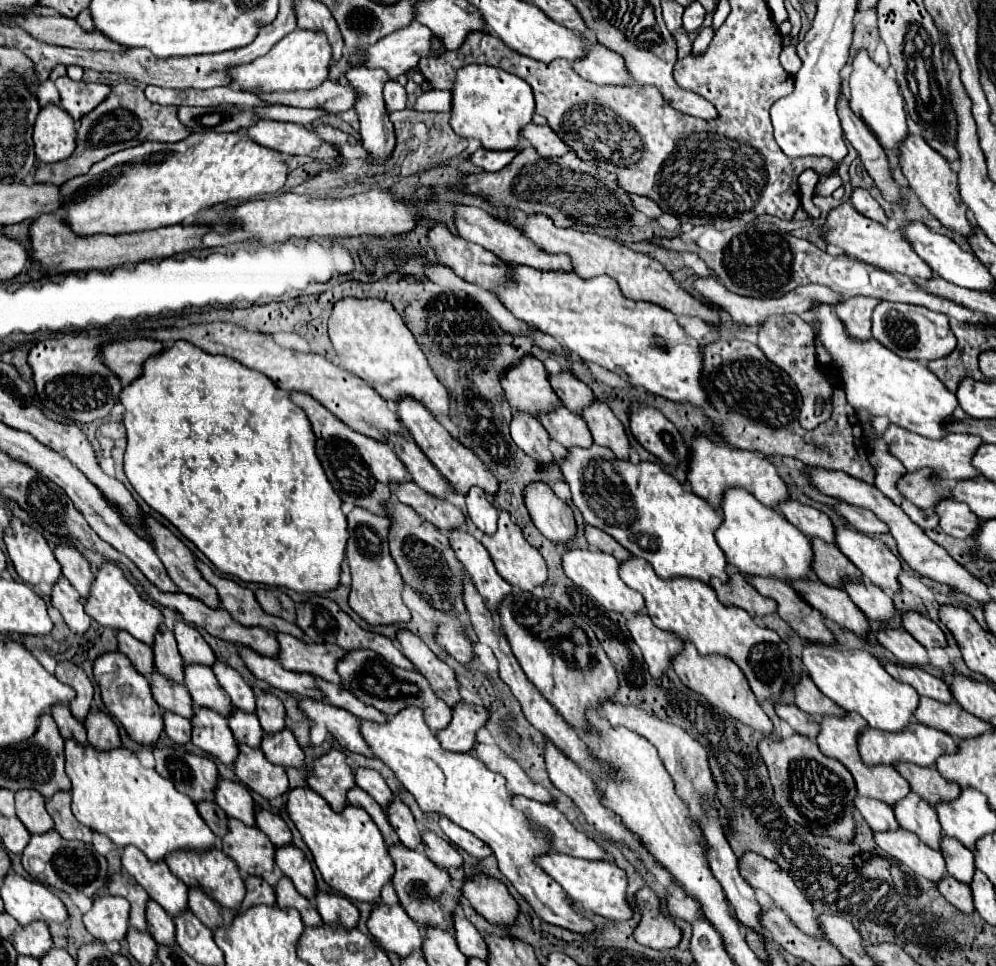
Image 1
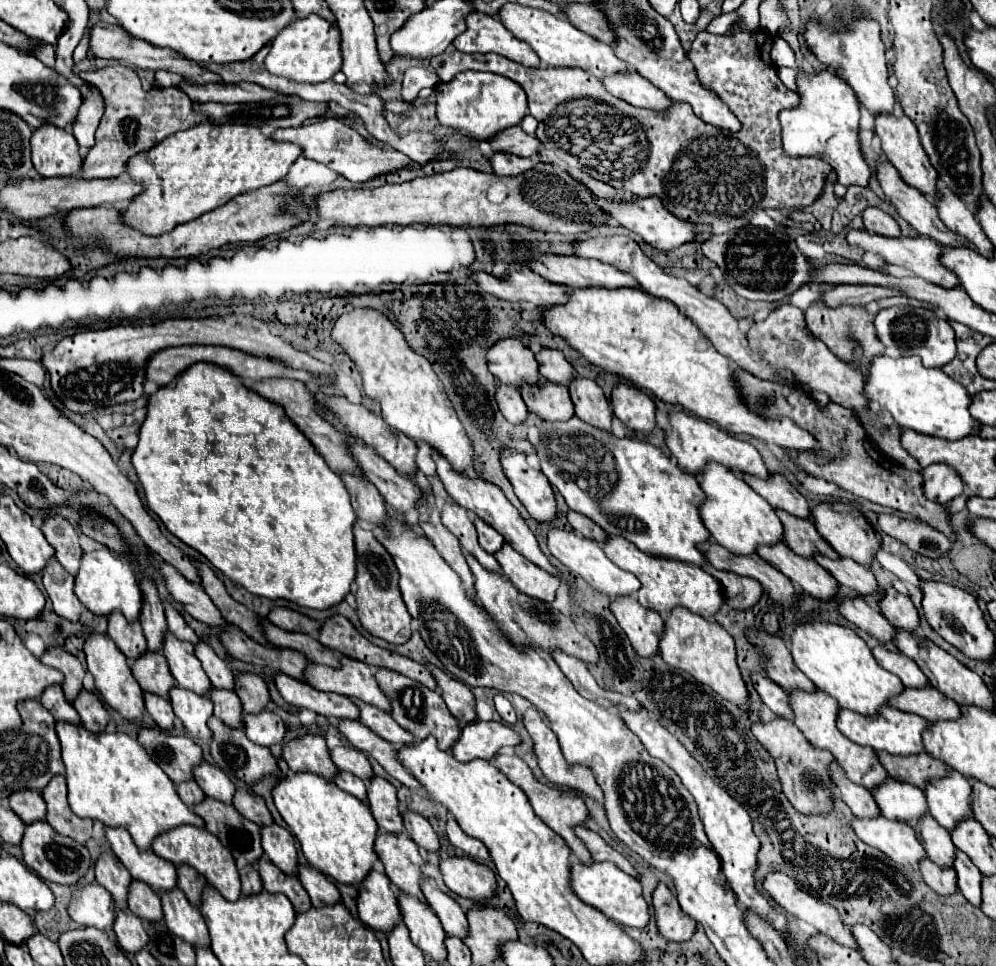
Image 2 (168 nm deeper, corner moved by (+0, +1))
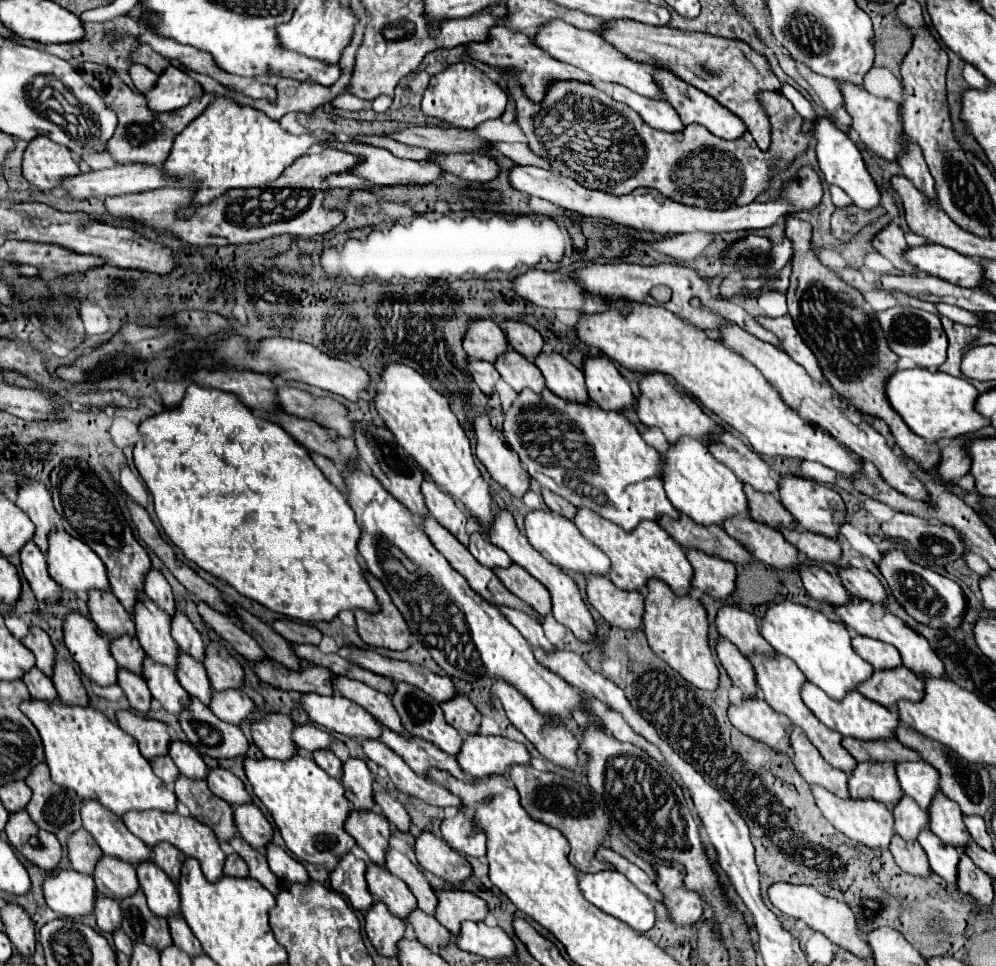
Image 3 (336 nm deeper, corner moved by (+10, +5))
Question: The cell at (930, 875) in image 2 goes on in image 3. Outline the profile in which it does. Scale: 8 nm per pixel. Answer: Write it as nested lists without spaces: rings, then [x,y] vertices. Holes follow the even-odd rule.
[[[893,836],[889,850],[897,862],[897,866],[913,876],[927,876],[931,874],[929,862],[925,852],[921,850],[921,846],[917,842],[907,842],[901,836]]]

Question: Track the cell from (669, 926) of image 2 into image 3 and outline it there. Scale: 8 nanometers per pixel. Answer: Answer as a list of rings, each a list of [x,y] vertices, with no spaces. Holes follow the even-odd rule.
[[[667,862],[655,864],[657,888],[665,896],[665,906],[677,924],[693,924],[703,914],[703,900],[697,892],[689,892],[683,884],[683,874]]]

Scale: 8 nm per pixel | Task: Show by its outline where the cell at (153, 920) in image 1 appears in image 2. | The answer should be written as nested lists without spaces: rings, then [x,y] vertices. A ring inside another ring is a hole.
[[[133,880],[131,888],[129,888],[129,910],[139,916],[141,920],[147,922],[155,922],[163,918],[161,912],[161,900],[159,896],[143,882]]]

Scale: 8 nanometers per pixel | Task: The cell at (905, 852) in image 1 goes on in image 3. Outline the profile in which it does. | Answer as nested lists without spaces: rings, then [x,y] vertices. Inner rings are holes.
[[[813,784],[811,790],[813,790],[815,802],[821,808],[823,816],[839,832],[843,832],[851,840],[857,840],[857,842],[861,842],[865,846],[871,846],[871,848],[887,848],[889,846],[889,842],[891,842],[891,838],[895,834],[895,828],[893,828],[893,814],[891,814],[891,810],[885,804],[881,804],[877,800],[875,802],[873,800],[853,800],[853,798],[841,800],[839,796],[831,794],[829,790],[825,790],[825,788],[817,786],[817,784]]]

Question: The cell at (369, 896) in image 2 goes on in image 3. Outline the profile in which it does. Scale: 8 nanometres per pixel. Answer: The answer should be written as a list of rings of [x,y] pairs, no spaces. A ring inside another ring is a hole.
[[[345,854],[339,858],[337,866],[329,872],[331,888],[343,894],[353,908],[367,912],[373,906],[373,896],[365,882],[365,862],[355,858],[353,854]]]

